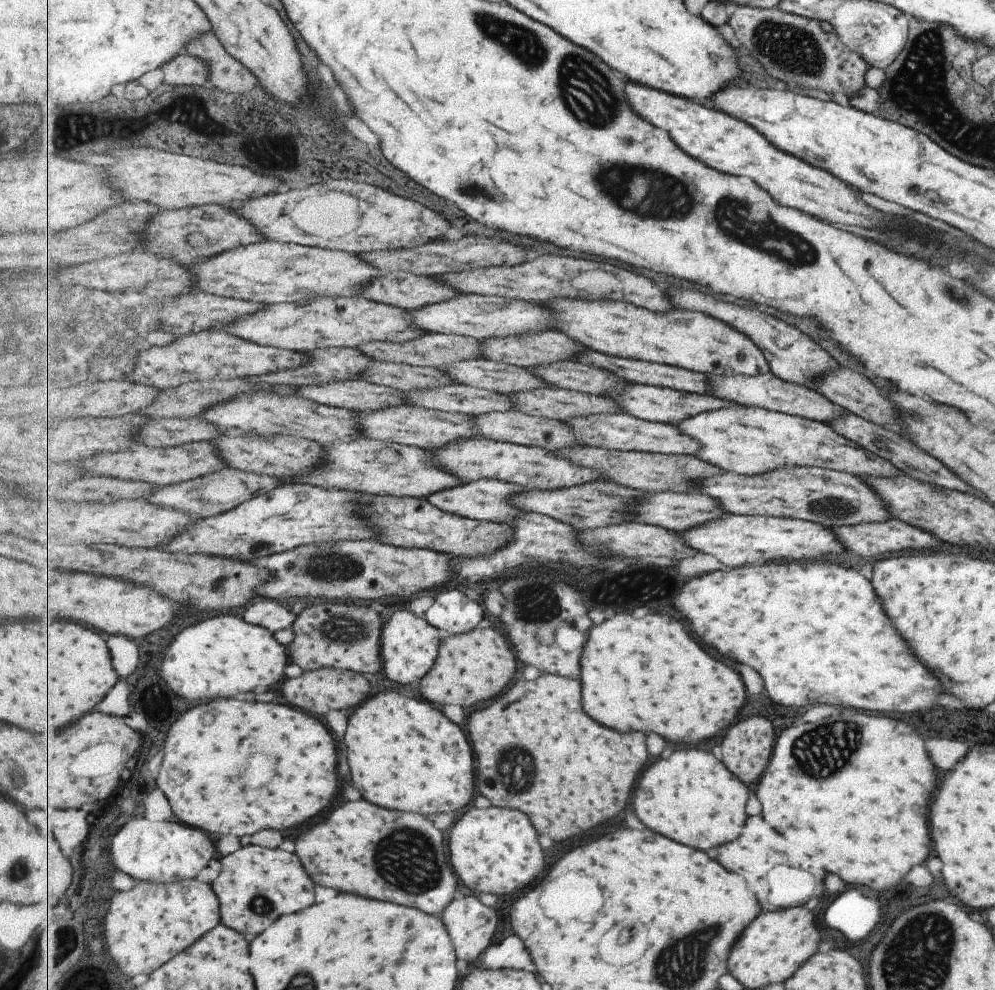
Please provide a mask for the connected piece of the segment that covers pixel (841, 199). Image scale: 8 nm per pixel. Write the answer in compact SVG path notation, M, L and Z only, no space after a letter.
M633 80L627 82L625 94L631 108L647 122L667 130L681 150L725 174L753 178L765 192L769 192L783 206L797 208L809 216L839 226L851 224L851 226L871 228L871 226L891 224L889 216L863 204L855 196L855 192L847 188L841 180L805 164L805 160L799 160L793 154L787 154L785 150L771 144L767 136L761 134L757 128L727 112L717 110L708 103L653 90Z

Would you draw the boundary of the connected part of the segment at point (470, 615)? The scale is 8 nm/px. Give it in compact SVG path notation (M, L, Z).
M459 590L441 591L434 598L434 603L426 611L427 620L451 636L470 633L483 622L485 610L479 601L469 598Z

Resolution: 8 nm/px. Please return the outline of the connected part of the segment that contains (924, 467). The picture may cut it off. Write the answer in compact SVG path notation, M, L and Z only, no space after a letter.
M843 414L843 416L839 416L839 418L835 418L835 420L831 420L831 422L827 422L827 425L832 427L834 431L838 434L841 434L843 438L847 438L851 440L851 442L855 442L859 444L859 446L864 447L865 450L871 452L871 454L875 454L875 456L879 456L879 458L883 458L883 460L887 460L889 464L893 464L893 466L897 466L897 470L901 470L905 475L909 475L911 478L916 478L921 482L927 482L927 484L932 484L933 486L937 486L937 488L944 488L945 490L955 490L955 492L962 492L963 494L974 494L975 496L979 496L979 494L975 494L967 484L963 484L959 478L955 478L943 464L939 464L935 458L931 458L931 456L927 456L923 450L917 450L915 446L911 446L905 438L901 438L899 434L893 432L891 429L885 430L885 428L881 428L878 424L873 424L872 422L863 420L854 414Z

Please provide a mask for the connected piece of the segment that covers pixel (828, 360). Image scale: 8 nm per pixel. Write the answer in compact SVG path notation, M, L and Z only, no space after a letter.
M669 288L667 290L669 300L673 302L673 306L691 312L703 312L709 316L715 316L719 320L723 320L725 324L741 330L745 336L753 339L753 342L760 346L764 351L766 358L772 368L773 374L779 376L781 380L792 382L805 386L805 388L813 388L813 380L827 372L827 370L835 370L839 368L837 362L825 352L821 350L811 338L805 336L805 332L801 332L797 326L777 318L777 316L769 316L753 306L741 306L741 304L731 304L725 300L719 300L711 294L705 294L703 290L685 290L685 288Z

